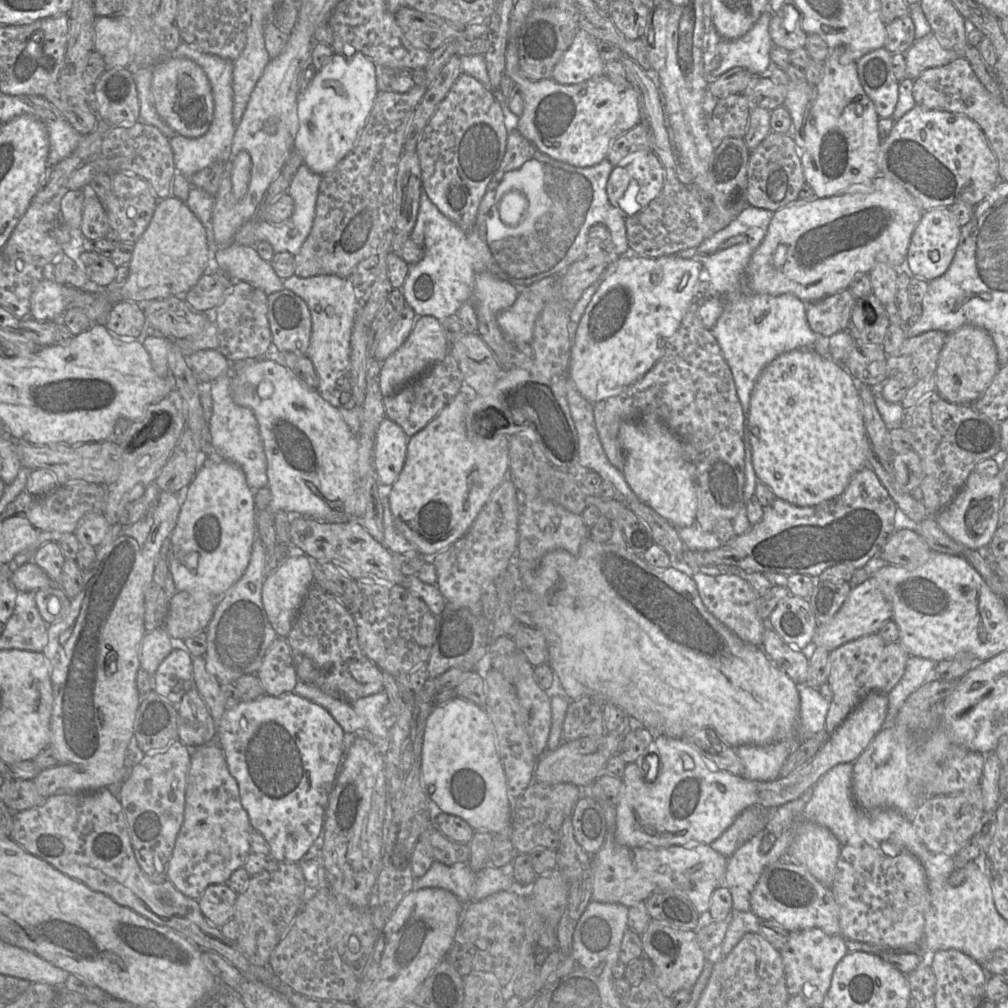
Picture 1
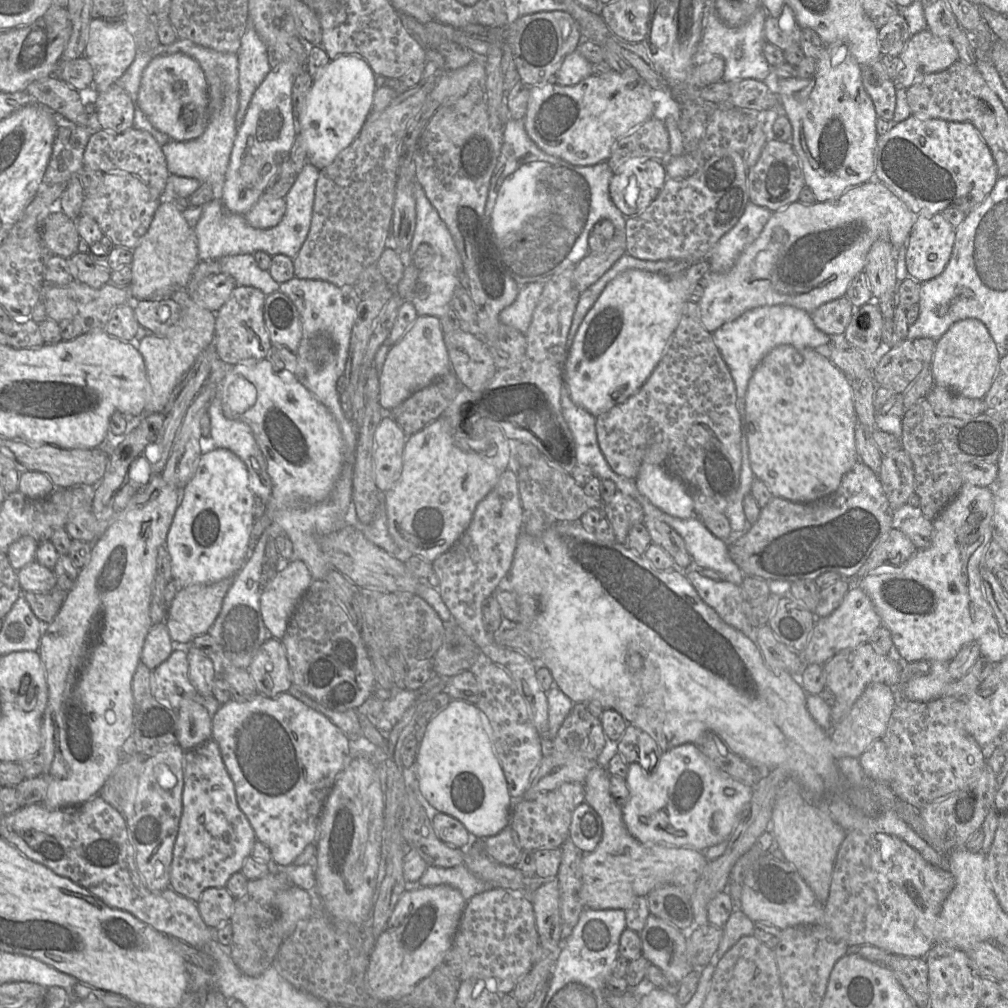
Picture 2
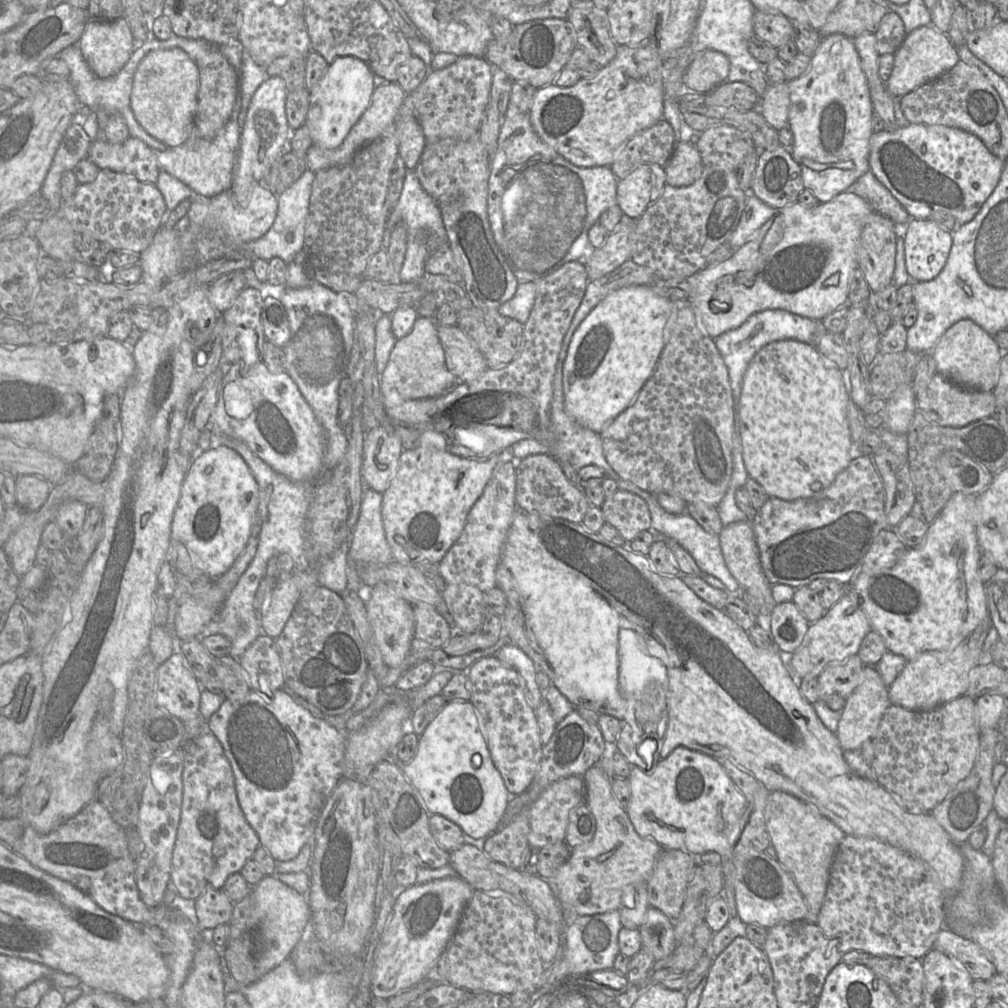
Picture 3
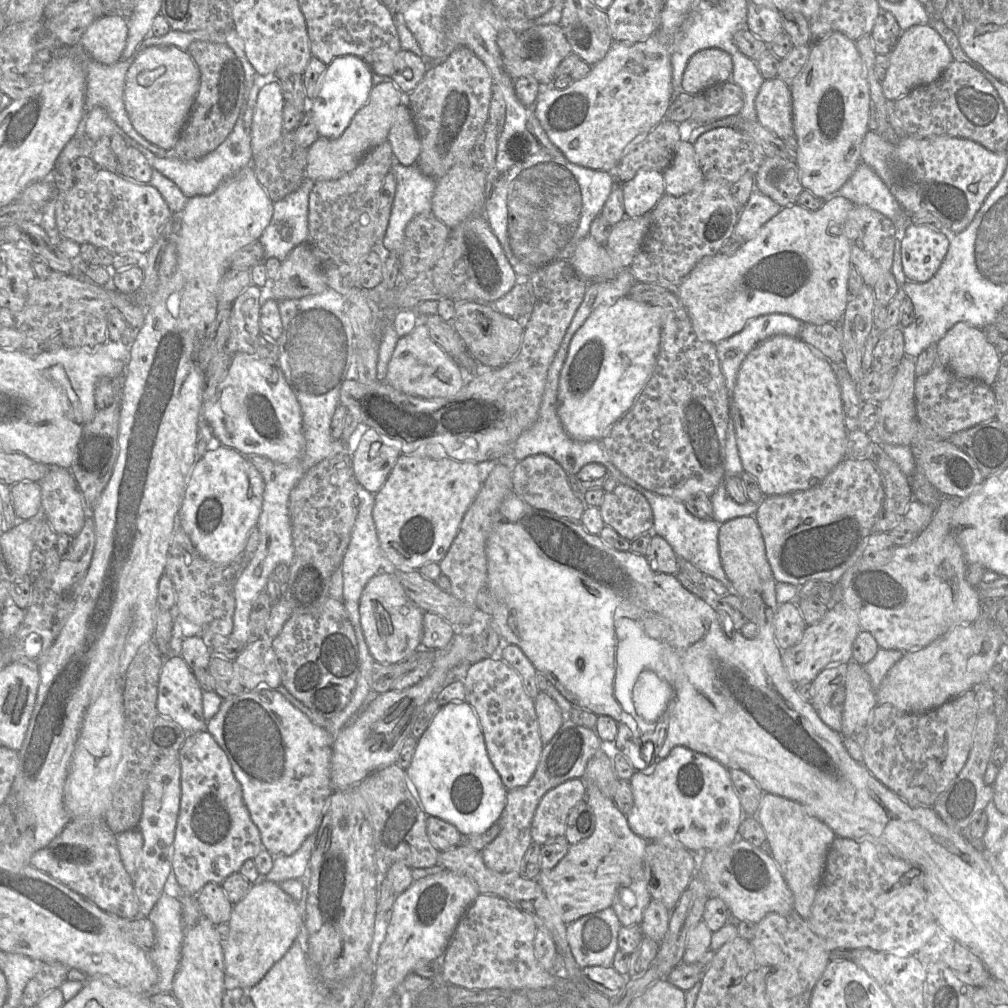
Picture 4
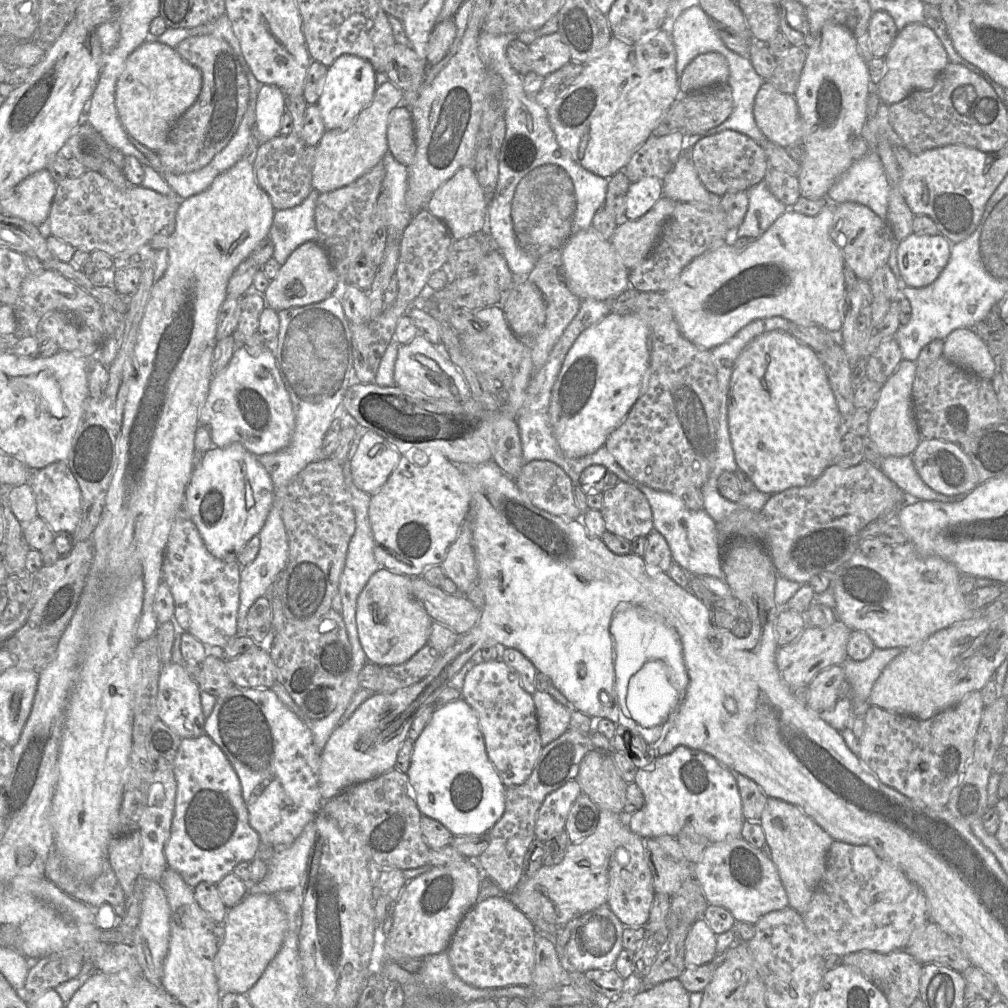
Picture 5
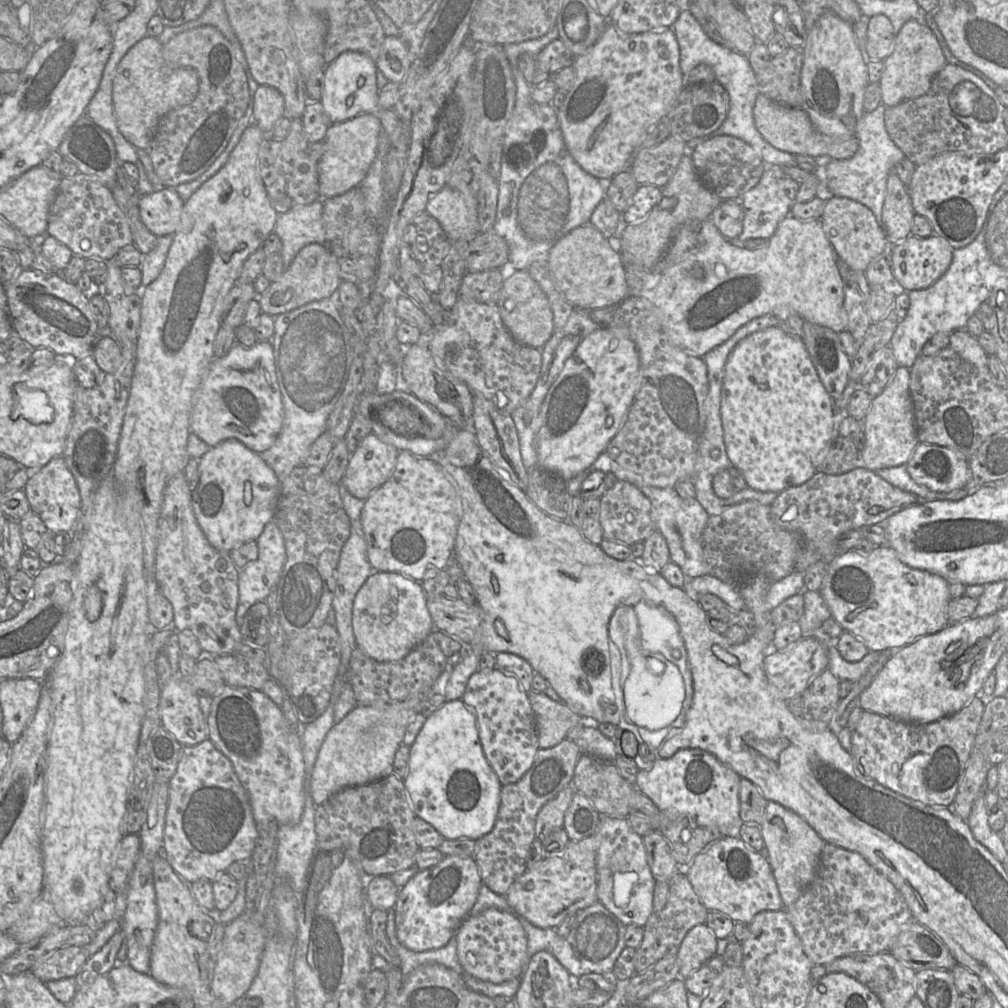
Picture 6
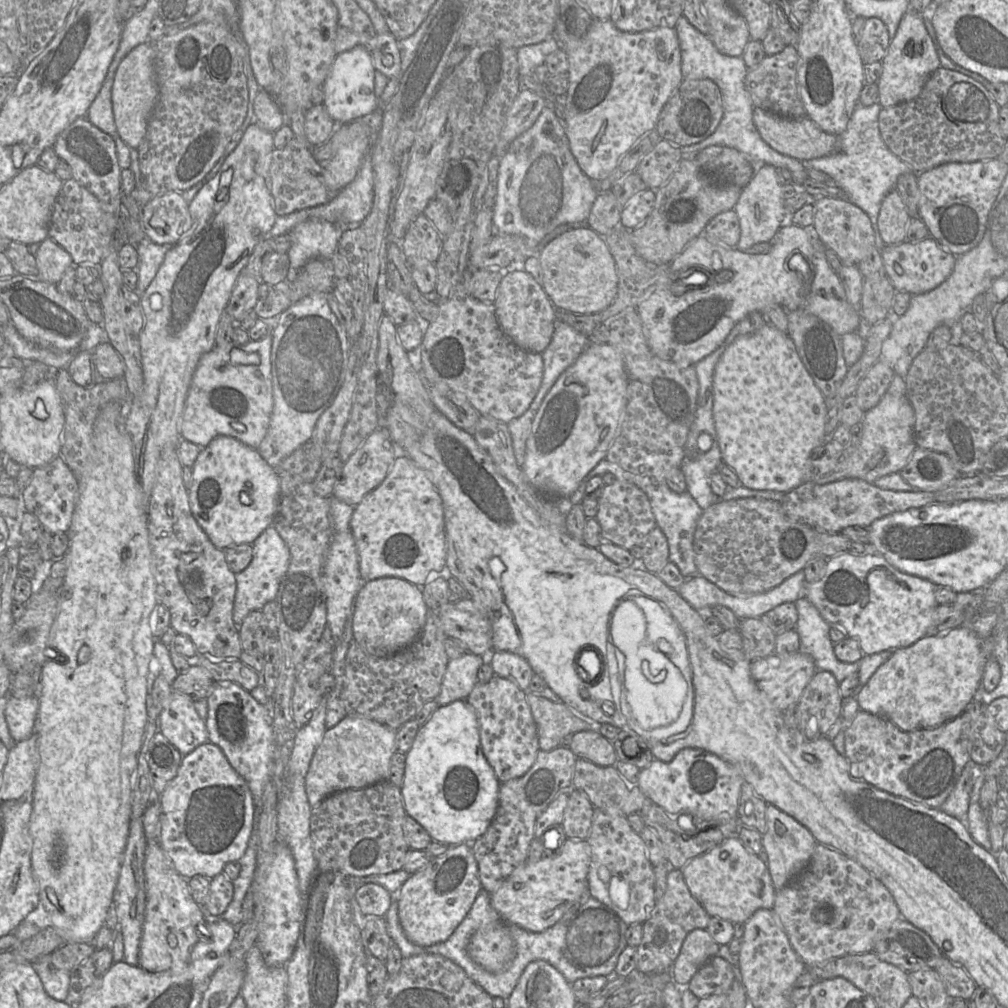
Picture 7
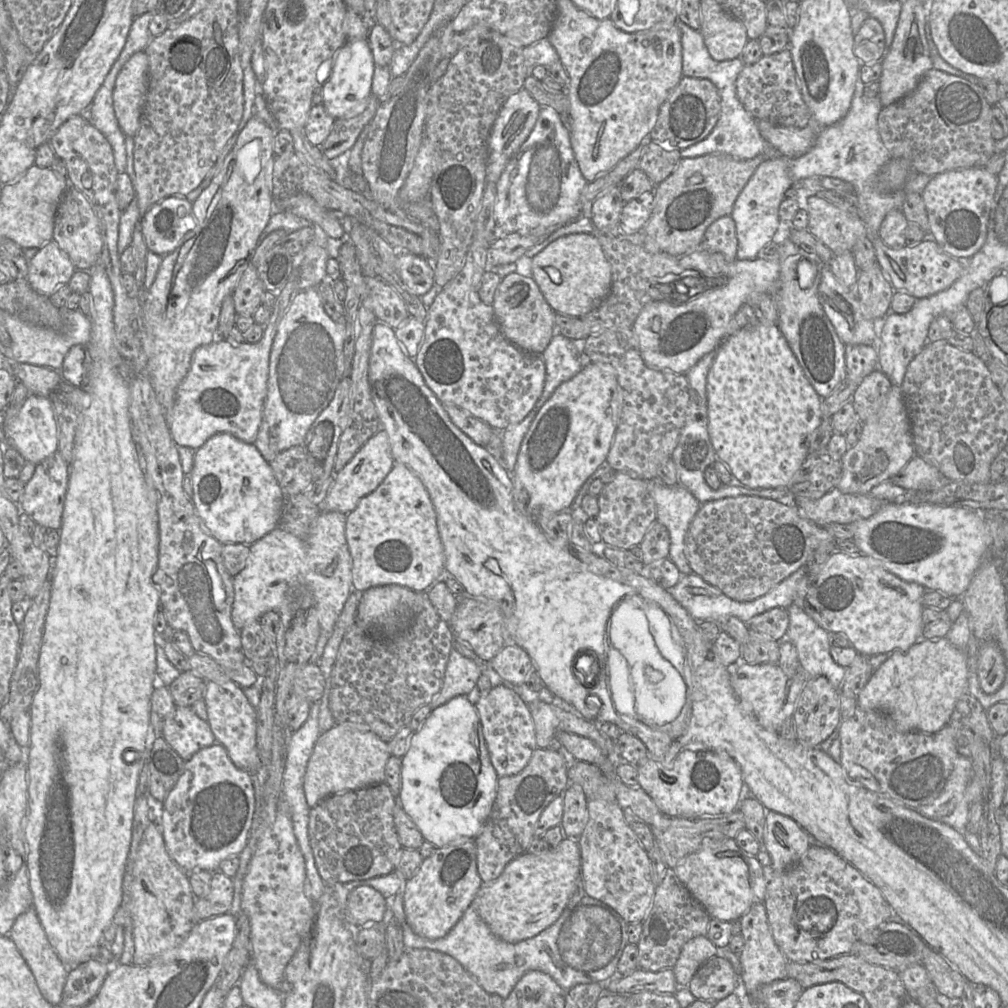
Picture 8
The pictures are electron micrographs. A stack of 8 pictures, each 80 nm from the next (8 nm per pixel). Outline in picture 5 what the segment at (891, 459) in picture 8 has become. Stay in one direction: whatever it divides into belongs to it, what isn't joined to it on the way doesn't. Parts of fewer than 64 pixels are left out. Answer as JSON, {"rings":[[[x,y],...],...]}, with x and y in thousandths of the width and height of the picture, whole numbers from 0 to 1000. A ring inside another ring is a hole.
{"rings":[[[895,356],[887,370],[876,381],[871,397],[862,409],[861,434],[864,436],[873,451],[880,452],[899,452],[905,451],[912,438],[915,436],[906,407],[905,383],[909,373],[909,359]]]}

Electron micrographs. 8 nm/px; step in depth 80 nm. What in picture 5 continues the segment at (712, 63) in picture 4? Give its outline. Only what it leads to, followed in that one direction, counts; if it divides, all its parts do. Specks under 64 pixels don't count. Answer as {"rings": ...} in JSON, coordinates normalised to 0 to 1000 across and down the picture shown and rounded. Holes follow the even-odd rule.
{"rings":[[[701,52],[689,57],[676,74],[675,91],[684,93],[708,84],[719,83],[723,76],[720,58],[712,52]]]}

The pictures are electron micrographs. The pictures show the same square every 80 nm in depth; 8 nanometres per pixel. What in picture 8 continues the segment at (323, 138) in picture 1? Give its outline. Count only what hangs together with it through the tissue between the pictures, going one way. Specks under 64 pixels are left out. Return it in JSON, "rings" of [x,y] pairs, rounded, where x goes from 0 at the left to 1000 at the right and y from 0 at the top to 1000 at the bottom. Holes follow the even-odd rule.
{"rings":[[[365,39],[343,43],[331,58],[329,72],[319,86],[320,105],[332,119],[358,112],[368,96],[372,63]]]}

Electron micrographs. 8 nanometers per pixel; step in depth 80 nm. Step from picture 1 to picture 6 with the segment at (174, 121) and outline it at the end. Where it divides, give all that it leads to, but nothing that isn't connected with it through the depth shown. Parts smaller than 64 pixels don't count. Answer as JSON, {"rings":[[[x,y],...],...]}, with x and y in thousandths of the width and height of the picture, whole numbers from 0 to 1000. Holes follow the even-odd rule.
{"rings":[[[145,36],[135,43],[117,63],[112,80],[112,107],[120,133],[134,146],[146,148],[160,117],[172,108],[188,103],[195,95],[197,76],[189,67],[169,67],[162,58],[162,45],[155,37]]]}

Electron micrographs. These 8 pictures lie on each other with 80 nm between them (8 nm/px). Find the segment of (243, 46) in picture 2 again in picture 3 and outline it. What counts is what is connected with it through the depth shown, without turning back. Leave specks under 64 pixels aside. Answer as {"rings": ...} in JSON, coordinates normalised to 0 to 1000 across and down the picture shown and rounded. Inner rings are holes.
{"rings":[[[245,51],[240,53],[239,70],[237,76],[237,92],[239,95],[239,108],[236,122],[240,128],[243,123],[247,104],[256,86],[266,77],[264,68],[258,66]]]}

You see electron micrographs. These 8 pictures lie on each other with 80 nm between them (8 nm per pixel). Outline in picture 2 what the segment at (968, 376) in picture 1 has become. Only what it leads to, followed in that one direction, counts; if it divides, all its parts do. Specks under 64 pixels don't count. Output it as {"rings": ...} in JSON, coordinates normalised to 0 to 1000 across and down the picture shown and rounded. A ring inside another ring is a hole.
{"rings":[[[951,317],[929,338],[924,360],[927,381],[940,385],[955,394],[975,396],[988,373],[992,354],[992,345],[972,317]]]}

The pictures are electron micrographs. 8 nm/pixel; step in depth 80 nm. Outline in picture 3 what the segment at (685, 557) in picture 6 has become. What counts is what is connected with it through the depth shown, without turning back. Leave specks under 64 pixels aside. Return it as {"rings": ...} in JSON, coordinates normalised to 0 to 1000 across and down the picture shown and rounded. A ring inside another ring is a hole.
{"rings":[[[638,486],[638,488],[636,488],[636,493],[644,501],[646,526],[652,531],[652,534],[666,534],[670,536],[687,552],[696,568],[712,573],[723,587],[734,587],[735,581],[724,568],[719,559],[714,542],[713,531],[701,528],[682,508],[675,511],[661,508],[654,501],[651,491]]]}

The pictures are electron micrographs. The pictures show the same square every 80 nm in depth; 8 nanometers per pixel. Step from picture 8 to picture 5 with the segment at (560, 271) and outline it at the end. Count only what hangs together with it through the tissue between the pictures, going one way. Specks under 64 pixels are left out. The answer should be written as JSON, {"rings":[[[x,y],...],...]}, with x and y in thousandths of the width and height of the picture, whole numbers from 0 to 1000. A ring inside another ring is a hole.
{"rings":[[[586,225],[574,229],[561,243],[557,255],[559,276],[576,298],[604,299],[624,286],[624,268],[606,242]]]}

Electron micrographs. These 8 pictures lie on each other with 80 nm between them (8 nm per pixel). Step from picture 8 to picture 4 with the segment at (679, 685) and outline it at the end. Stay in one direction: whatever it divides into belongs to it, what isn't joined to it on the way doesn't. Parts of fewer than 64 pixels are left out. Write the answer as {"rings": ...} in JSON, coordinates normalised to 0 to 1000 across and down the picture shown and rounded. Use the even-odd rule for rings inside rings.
{"rings":[[[646,665],[637,666],[628,683],[631,707],[641,715],[651,715],[663,703],[667,682]]]}

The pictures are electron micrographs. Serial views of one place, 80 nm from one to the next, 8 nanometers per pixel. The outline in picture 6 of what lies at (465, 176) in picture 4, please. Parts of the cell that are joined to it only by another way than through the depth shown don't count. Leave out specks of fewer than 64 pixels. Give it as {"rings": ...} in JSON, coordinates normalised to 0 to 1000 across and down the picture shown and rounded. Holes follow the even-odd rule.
{"rings":[[[440,185],[425,198],[422,209],[437,221],[446,239],[465,239],[475,231],[474,201],[470,193],[460,193]]]}

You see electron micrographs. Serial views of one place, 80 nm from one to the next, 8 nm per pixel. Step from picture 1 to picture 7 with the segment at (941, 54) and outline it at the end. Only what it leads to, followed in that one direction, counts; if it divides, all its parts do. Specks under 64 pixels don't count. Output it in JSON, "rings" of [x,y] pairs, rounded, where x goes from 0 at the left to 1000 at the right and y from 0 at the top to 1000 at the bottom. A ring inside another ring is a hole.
{"rings":[[[903,9],[895,17],[881,52],[875,60],[875,72],[870,81],[872,103],[876,107],[882,107],[908,98],[921,77],[933,65],[930,51],[919,30],[916,18],[913,13]]]}

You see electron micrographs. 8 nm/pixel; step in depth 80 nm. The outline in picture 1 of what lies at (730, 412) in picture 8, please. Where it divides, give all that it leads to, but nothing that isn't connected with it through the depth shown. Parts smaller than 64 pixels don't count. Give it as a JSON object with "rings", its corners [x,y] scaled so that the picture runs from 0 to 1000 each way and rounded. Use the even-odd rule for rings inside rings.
{"rings":[[[806,345],[780,349],[757,367],[745,393],[741,425],[752,478],[760,480],[770,495],[790,502],[808,502],[832,492],[846,471],[861,462],[863,439],[846,376],[834,360],[826,358],[821,352],[813,352]]]}

